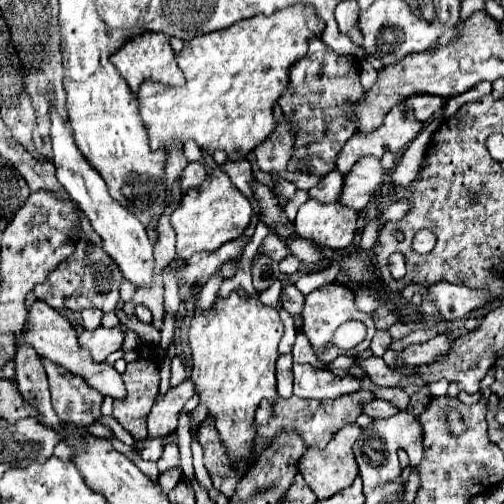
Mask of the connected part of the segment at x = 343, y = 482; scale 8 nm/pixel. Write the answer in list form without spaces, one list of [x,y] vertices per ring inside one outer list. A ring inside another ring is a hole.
[[[357,422],[345,424],[345,426],[333,436],[333,440],[327,444],[325,450],[319,452],[319,450],[313,450],[313,448],[311,448],[311,450],[307,450],[307,452],[301,456],[297,468],[299,468],[299,472],[303,474],[305,482],[311,486],[311,490],[317,494],[319,500],[329,498],[329,496],[341,492],[343,488],[351,486],[353,480],[359,476],[359,468],[357,468],[357,464],[355,464],[355,454],[353,454],[353,444],[355,444],[355,440],[359,438],[359,434],[361,434],[361,428],[357,426]]]

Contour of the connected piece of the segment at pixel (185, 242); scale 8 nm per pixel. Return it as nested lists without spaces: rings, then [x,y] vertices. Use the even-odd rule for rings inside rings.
[[[213,170],[213,174],[199,186],[183,196],[179,206],[171,212],[169,220],[175,230],[175,246],[179,262],[187,262],[195,252],[215,252],[225,242],[239,238],[249,226],[251,204],[249,200],[231,184],[225,172]]]

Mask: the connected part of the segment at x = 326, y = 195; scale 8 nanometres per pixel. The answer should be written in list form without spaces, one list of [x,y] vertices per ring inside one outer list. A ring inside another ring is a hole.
[[[333,170],[327,176],[323,176],[323,180],[315,188],[309,190],[309,196],[323,204],[329,204],[329,202],[337,202],[341,192],[343,192],[343,176],[339,176],[339,172]]]

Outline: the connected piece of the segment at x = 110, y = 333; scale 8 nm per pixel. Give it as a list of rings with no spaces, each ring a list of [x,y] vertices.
[[[97,328],[93,332],[83,332],[79,336],[79,346],[91,352],[93,360],[103,362],[111,352],[117,352],[123,344],[123,332],[119,328]]]

